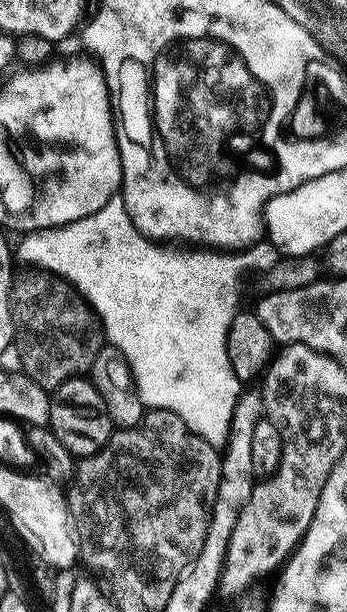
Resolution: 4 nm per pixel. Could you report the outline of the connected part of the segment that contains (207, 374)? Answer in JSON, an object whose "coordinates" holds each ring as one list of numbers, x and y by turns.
{"coordinates":[[119,194,112,196,109,202,105,202,105,206,101,206,101,210,97,210,77,222,62,224,59,228,31,230,26,234,28,236,19,244,19,252,17,248,18,263,20,260,23,264,32,264,35,267,32,269,42,270,44,273,58,279,66,280,80,296,86,299,91,309,95,311,96,316,99,317,106,339,117,350,121,350,121,354,127,360,127,365,131,367,131,374,135,377,135,388,139,391,139,397,144,406,148,409,164,408,167,411,164,413,174,414,178,419,186,422,194,432,198,432,201,438,205,438,215,448,226,449,227,439,231,433,233,410,241,395,241,381,237,378,237,374,233,374,233,366,227,353,227,332,230,330,236,313,241,308,241,305,239,305,239,291,243,288,243,275,246,272,253,271,258,264,264,263,263,265,266,265,268,263,266,254,259,249,259,246,252,247,250,250,239,250,234,254,227,250,191,250,195,252,182,252,179,249,182,247,168,246,163,242,148,240,146,236,142,236,139,233,137,226,133,226,133,222,123,205,123,197]]}

